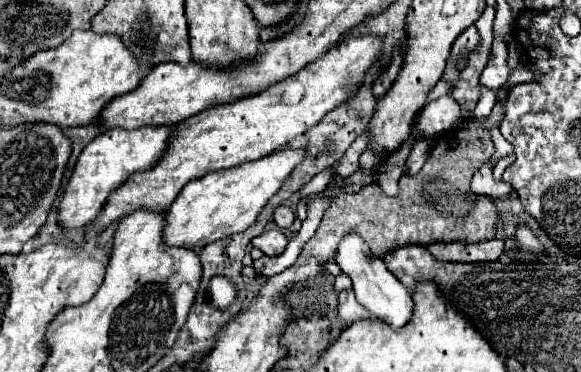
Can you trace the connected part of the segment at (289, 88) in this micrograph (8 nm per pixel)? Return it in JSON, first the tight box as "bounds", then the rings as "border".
{"bounds":[85,37,379,241],"border":[[[349,37],[347,41],[337,43],[333,49],[329,49],[323,57],[303,67],[303,71],[297,71],[295,75],[283,79],[283,83],[275,83],[261,93],[237,99],[233,103],[209,107],[207,111],[179,123],[173,129],[175,135],[169,137],[167,149],[163,151],[159,163],[145,173],[131,175],[123,187],[115,189],[109,195],[97,219],[85,229],[85,241],[97,237],[113,221],[137,209],[165,213],[175,201],[181,187],[193,179],[201,179],[211,171],[231,169],[241,163],[261,159],[265,155],[271,155],[275,149],[281,149],[311,129],[315,123],[319,123],[323,115],[343,103],[347,95],[353,95],[379,55],[379,37]]]}

